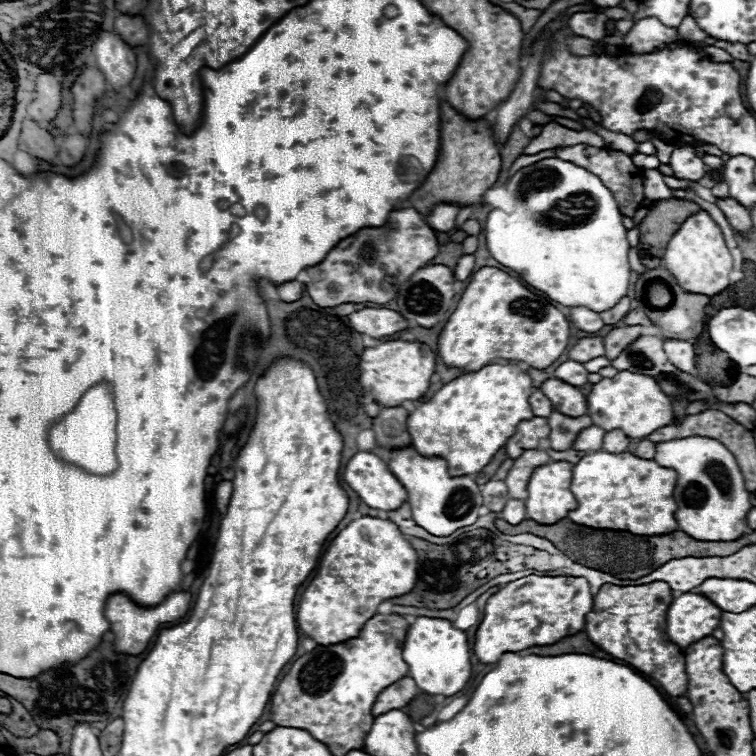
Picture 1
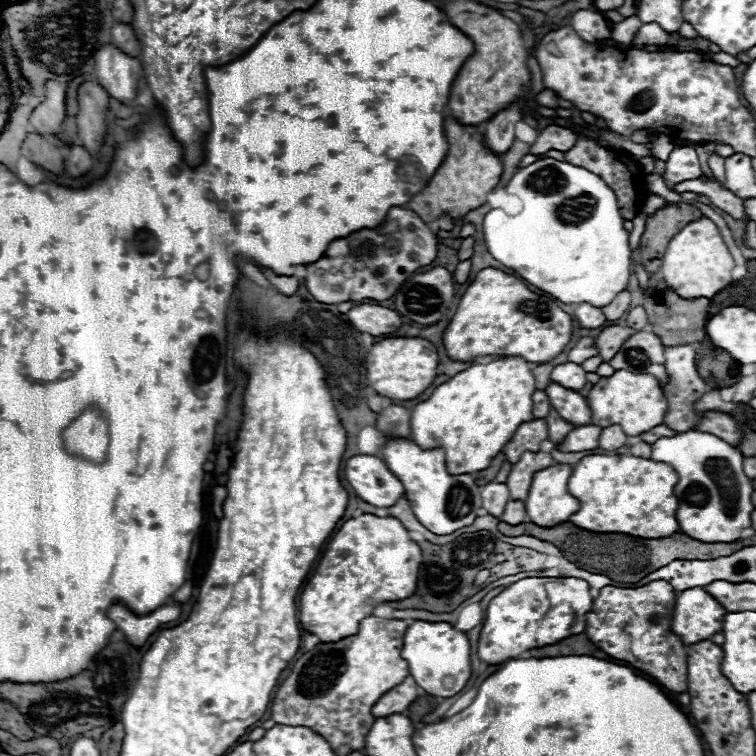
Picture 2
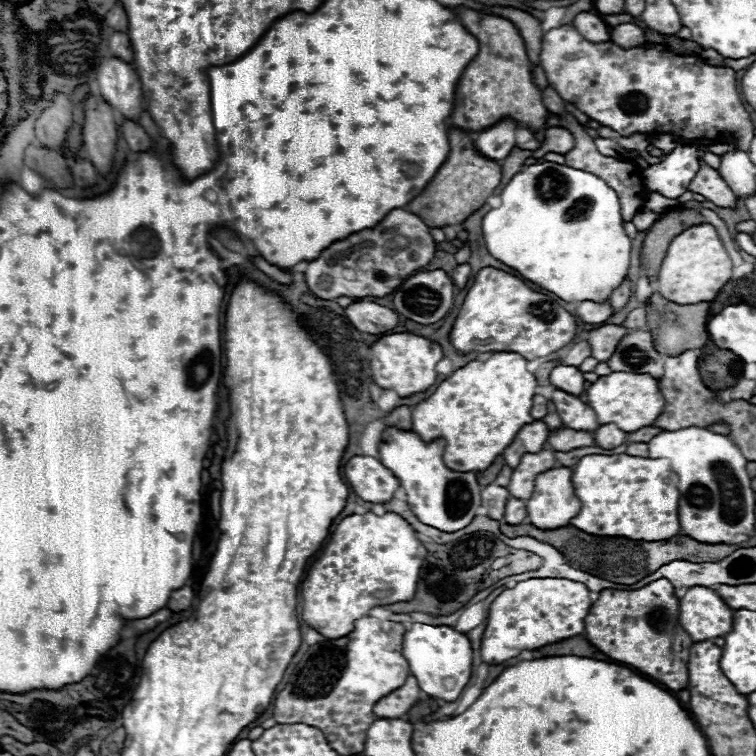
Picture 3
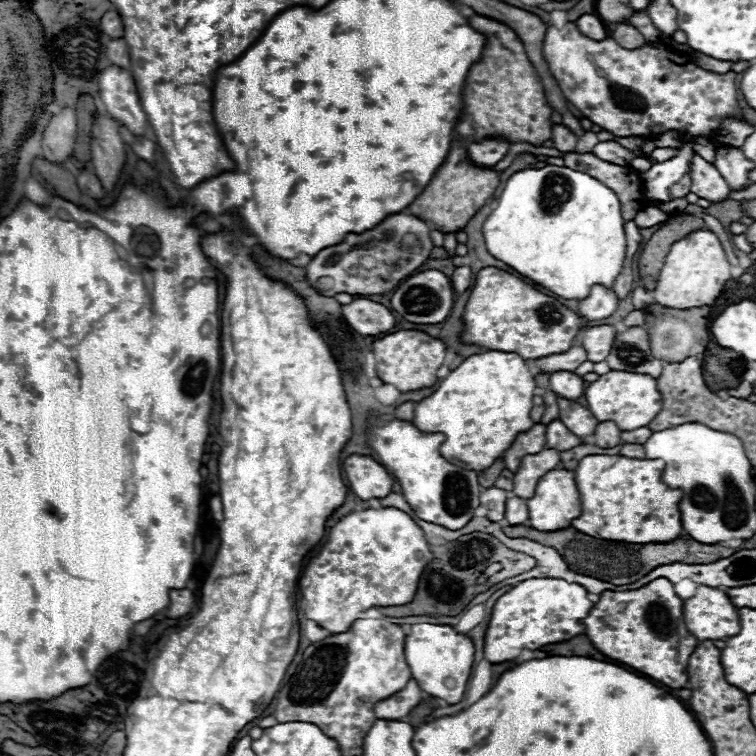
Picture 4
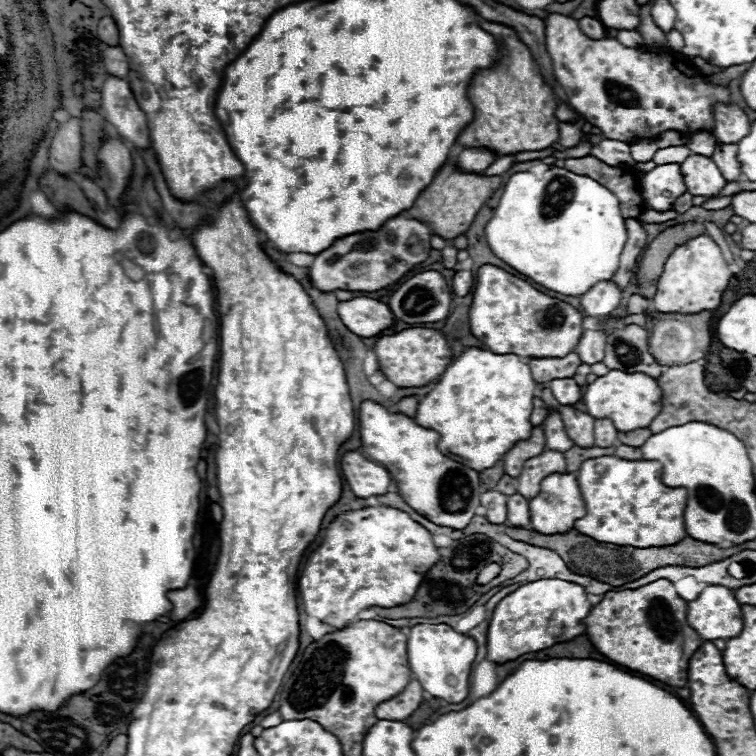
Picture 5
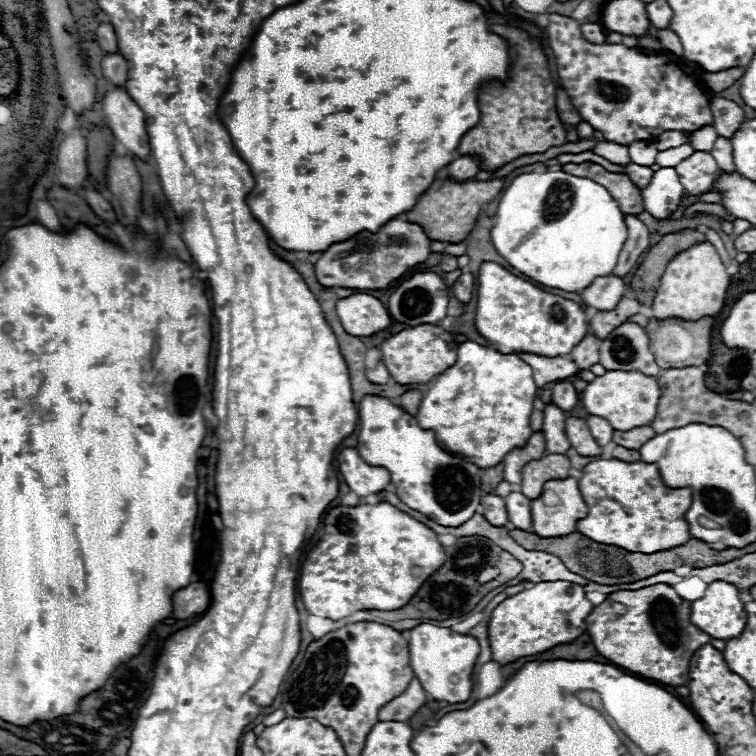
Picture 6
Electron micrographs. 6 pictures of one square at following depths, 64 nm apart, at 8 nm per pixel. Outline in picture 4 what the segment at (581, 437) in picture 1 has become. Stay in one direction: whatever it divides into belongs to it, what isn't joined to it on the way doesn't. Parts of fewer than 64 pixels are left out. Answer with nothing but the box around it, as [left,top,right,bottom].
[546,420,582,452]

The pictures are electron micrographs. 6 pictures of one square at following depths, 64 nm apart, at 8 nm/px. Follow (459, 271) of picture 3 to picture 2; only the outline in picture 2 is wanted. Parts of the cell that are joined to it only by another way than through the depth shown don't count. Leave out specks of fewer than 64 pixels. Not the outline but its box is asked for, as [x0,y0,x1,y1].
[452,260,472,284]

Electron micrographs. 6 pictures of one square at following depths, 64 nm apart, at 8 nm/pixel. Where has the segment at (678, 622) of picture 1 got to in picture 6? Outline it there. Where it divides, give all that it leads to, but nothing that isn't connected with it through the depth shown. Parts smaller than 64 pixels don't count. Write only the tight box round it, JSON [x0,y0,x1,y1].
[690,582,746,638]

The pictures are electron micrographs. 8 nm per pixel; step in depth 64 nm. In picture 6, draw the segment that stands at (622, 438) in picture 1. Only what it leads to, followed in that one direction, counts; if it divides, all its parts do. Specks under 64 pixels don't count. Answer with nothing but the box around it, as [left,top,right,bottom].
[588,416,614,446]

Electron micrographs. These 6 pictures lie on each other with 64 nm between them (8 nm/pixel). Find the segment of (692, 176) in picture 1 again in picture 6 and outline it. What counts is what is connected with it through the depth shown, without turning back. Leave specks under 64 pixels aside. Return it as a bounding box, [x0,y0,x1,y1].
[642,166,684,220]

